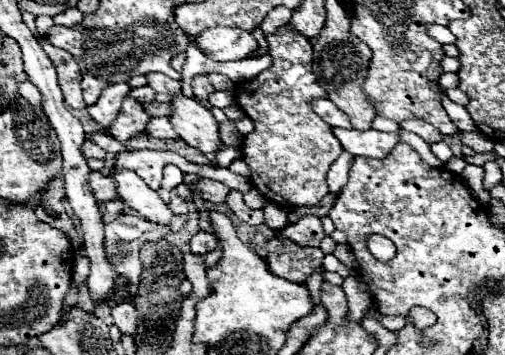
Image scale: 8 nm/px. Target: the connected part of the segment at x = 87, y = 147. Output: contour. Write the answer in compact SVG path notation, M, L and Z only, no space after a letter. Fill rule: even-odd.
M86 140L82 146L83 154L87 159L93 157L97 159L104 159L106 156L106 152L99 147L97 144Z

